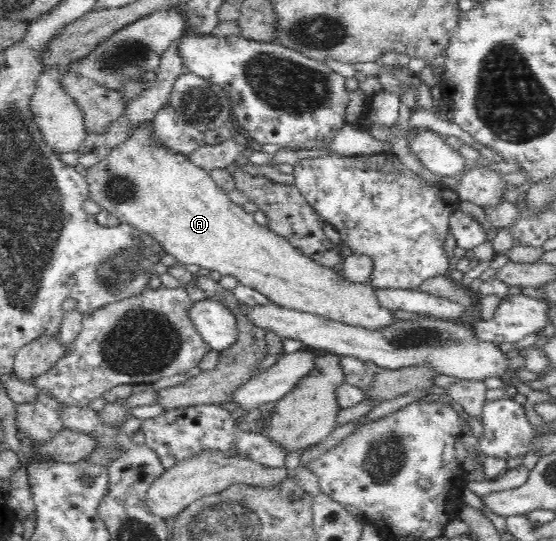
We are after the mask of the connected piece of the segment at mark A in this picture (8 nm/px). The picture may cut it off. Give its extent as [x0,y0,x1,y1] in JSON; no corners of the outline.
[87,121,397,330]

